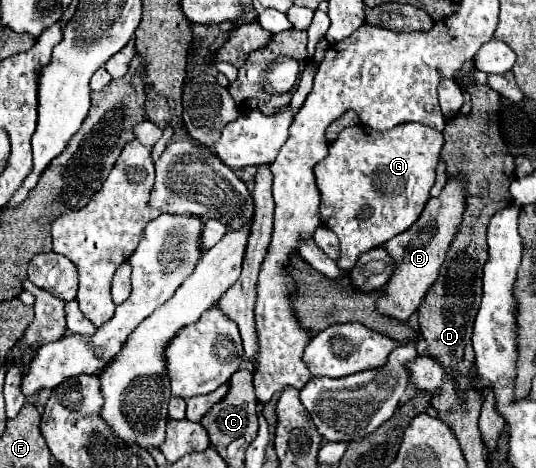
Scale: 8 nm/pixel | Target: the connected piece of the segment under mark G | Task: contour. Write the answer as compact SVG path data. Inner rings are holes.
M405 123L391 131L375 131L359 125L347 127L347 131L339 133L339 139L329 147L329 155L315 167L315 177L321 193L321 221L341 241L341 257L337 261L341 271L351 271L361 253L381 247L385 241L407 231L419 219L435 183L435 167L441 147L443 133L419 123Z

